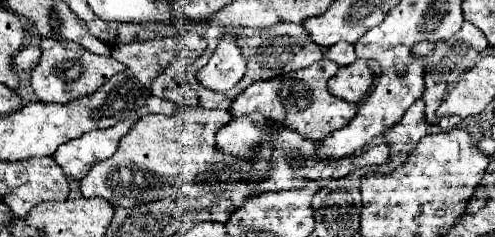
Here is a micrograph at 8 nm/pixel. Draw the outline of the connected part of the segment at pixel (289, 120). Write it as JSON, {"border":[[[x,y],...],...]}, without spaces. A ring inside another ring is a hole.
{"border":[[[321,59],[297,73],[285,73],[285,77],[255,81],[233,99],[229,113],[231,113],[231,117],[239,117],[239,115],[249,115],[249,113],[257,111],[257,113],[263,113],[269,119],[293,129],[301,137],[307,137],[313,141],[325,139],[335,129],[345,127],[357,111],[353,103],[341,101],[339,97],[333,97],[327,91],[327,81],[329,81],[329,77],[333,77],[337,73],[337,69],[339,69],[339,65],[335,61]]]}

